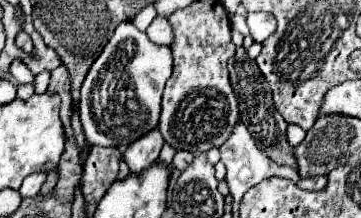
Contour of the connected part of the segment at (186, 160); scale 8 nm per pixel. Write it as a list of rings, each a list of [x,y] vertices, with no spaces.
[[[179,150],[179,152],[175,154],[175,158],[173,158],[173,166],[175,166],[177,170],[185,170],[191,162],[193,162],[193,154],[191,154],[191,152],[185,152],[185,150]]]

